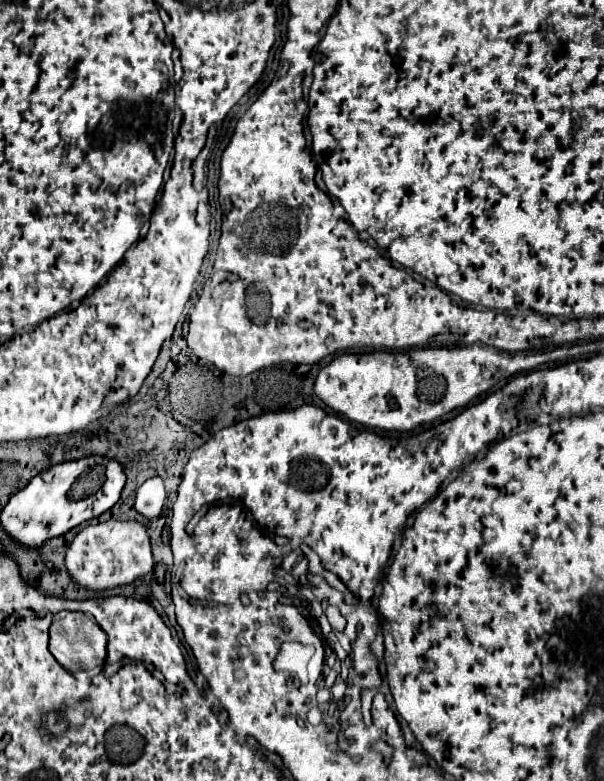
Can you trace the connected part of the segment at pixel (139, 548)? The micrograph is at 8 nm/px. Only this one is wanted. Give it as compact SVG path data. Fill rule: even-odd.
M109 519L105 523L89 525L69 545L65 567L81 587L93 591L103 591L103 589L131 583L153 569L153 553L151 553L147 529L143 523L129 521L129 519L125 521Z

